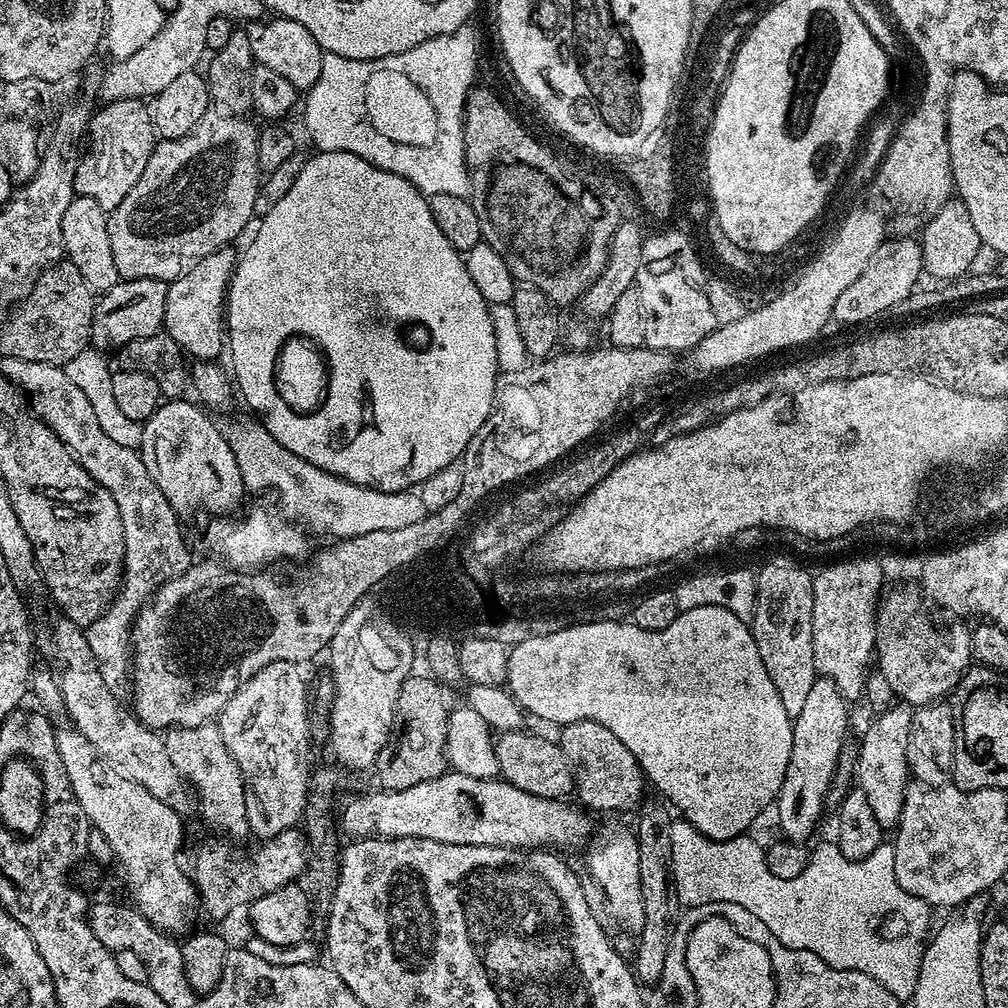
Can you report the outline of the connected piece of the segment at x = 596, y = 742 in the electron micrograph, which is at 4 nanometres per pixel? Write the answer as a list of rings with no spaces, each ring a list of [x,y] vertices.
[[[579,720],[563,725],[560,732],[558,743],[570,762],[574,790],[583,807],[591,811],[626,812],[635,811],[643,803],[646,777],[640,763],[606,726],[593,720]]]

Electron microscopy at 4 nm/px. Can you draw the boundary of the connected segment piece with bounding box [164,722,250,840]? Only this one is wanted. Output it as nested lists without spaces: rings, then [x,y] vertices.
[[[212,722],[193,728],[173,726],[167,729],[164,745],[166,754],[170,754],[170,762],[174,762],[174,770],[182,774],[192,789],[201,818],[214,831],[225,832],[232,840],[249,839],[244,775],[238,762],[234,762],[230,750],[226,750],[226,742],[222,742],[219,727]]]

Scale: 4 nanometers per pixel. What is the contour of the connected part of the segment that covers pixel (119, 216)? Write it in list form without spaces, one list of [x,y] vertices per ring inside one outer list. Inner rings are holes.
[[[210,110],[200,119],[198,126],[190,134],[186,134],[180,140],[160,140],[150,154],[150,162],[146,162],[146,170],[142,170],[142,178],[134,182],[134,190],[118,202],[118,206],[111,212],[108,218],[108,229],[110,230],[110,250],[114,250],[114,266],[118,266],[118,274],[121,280],[137,280],[138,278],[150,278],[151,280],[163,280],[171,282],[182,274],[186,274],[206,254],[214,254],[214,250],[229,247],[233,243],[232,239],[254,220],[256,210],[256,199],[258,190],[262,183],[262,169],[258,162],[258,142],[260,132],[258,128],[248,121],[243,115],[229,114],[224,110]]]

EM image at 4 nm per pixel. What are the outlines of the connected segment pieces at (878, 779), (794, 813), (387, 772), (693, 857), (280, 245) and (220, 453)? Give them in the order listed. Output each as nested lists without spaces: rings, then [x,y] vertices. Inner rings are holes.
[[[896,702],[886,711],[873,715],[867,728],[863,729],[860,748],[855,749],[854,772],[858,777],[858,786],[870,801],[874,818],[878,818],[878,826],[885,830],[895,829],[900,823],[904,795],[910,783],[906,746],[910,738],[912,714],[913,709],[909,705]]]
[[[818,678],[814,682],[814,687],[810,689],[810,695],[806,697],[806,703],[792,722],[792,749],[790,750],[790,762],[786,766],[786,778],[780,787],[780,795],[774,801],[776,816],[780,819],[780,828],[785,837],[789,840],[807,841],[807,836],[816,828],[816,823],[820,820],[820,815],[824,812],[824,799],[828,796],[828,787],[838,776],[840,763],[840,753],[845,751],[844,735],[850,728],[850,716],[848,720],[849,701],[834,686],[832,680]]]
[[[413,674],[406,678],[406,682],[402,682],[388,741],[386,746],[382,746],[374,765],[374,773],[380,779],[379,787],[389,792],[406,790],[410,786],[418,786],[418,782],[439,778],[449,767],[450,704],[444,701],[445,689],[431,675],[423,675]]]
[[[673,819],[670,826],[672,884],[681,905],[690,909],[710,902],[734,902],[734,906],[750,910],[750,914],[764,923],[766,930],[770,930],[770,934],[786,947],[810,950],[818,954],[822,962],[838,970],[870,974],[870,978],[882,982],[882,986],[886,986],[886,990],[901,1002],[911,1001],[918,986],[918,970],[933,927],[934,912],[929,904],[922,902],[922,898],[914,898],[914,894],[906,894],[906,890],[898,886],[898,878],[894,874],[894,843],[880,844],[874,854],[861,860],[846,858],[834,842],[820,844],[811,849],[806,870],[802,870],[798,878],[774,878],[774,874],[770,874],[770,866],[766,866],[765,845],[750,837],[745,834],[732,840],[710,840],[687,820]]]
[[[317,151],[315,155],[313,160],[305,159],[304,168],[298,174],[294,186],[290,186],[290,191],[279,200],[278,206],[270,209],[259,221],[260,229],[256,237],[249,242],[245,252],[239,253],[236,261],[226,301],[226,348],[229,353],[232,351],[234,384],[239,395],[241,392],[245,402],[257,412],[253,413],[260,423],[270,430],[272,437],[298,458],[363,488],[373,488],[379,492],[407,492],[423,484],[426,478],[438,474],[438,470],[457,463],[463,457],[470,438],[478,434],[482,422],[486,422],[492,412],[492,399],[496,396],[498,379],[492,309],[482,294],[478,294],[478,286],[474,286],[464,265],[464,256],[454,246],[450,246],[446,234],[438,230],[438,222],[434,222],[428,197],[423,192],[406,182],[406,178],[390,174],[354,154]],[[400,324],[421,324],[428,331],[432,345],[425,352],[411,348],[400,337]],[[288,336],[301,336],[304,342],[318,342],[318,346],[328,348],[328,354],[332,355],[332,392],[328,392],[328,404],[324,404],[324,412],[316,412],[316,416],[292,416],[292,412],[288,412],[288,408],[284,408],[284,404],[276,397],[276,392],[272,392],[272,360],[276,360],[276,348],[286,348]]]
[[[181,398],[179,400],[164,400],[160,407],[157,408],[155,414],[148,420],[143,421],[140,430],[140,447],[138,449],[142,462],[146,462],[146,470],[150,470],[150,478],[154,478],[154,482],[158,482],[158,490],[162,490],[162,494],[166,494],[166,502],[170,502],[170,506],[175,510],[177,516],[181,518],[187,518],[192,516],[195,512],[205,512],[208,518],[224,518],[232,512],[240,504],[240,499],[246,496],[246,489],[242,482],[242,474],[238,470],[238,462],[234,458],[234,450],[230,450],[228,445],[227,435],[219,428],[210,417],[207,416],[209,413],[205,411],[199,403],[193,402],[191,404],[188,398]]]

